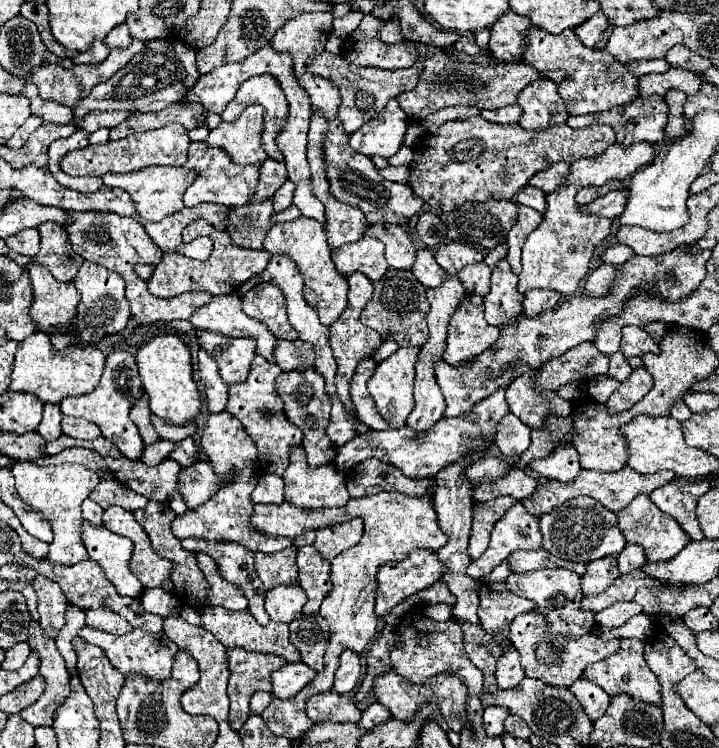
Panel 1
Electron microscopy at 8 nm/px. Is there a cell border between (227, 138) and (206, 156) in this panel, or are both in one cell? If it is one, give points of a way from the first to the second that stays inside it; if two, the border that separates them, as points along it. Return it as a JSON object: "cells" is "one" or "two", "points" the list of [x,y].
{"cells":"two","points":[[205,142],[209,147],[224,149],[229,154],[231,161],[234,161],[237,165],[262,164]]}

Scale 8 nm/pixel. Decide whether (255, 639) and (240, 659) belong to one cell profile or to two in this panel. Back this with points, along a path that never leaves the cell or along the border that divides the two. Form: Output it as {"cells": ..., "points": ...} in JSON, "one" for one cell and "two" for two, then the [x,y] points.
{"cells":"two","points":[[227,648],[240,647],[241,649],[245,649],[245,651],[277,655],[277,657],[283,658],[285,659],[285,661],[288,662]]}

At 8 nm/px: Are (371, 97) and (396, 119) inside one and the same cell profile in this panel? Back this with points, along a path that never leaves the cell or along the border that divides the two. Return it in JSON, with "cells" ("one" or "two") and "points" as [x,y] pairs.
{"cells":"two","points":[[363,127],[371,119],[376,119],[376,116],[379,116],[380,112],[384,111],[385,105],[393,97],[398,96]]}

